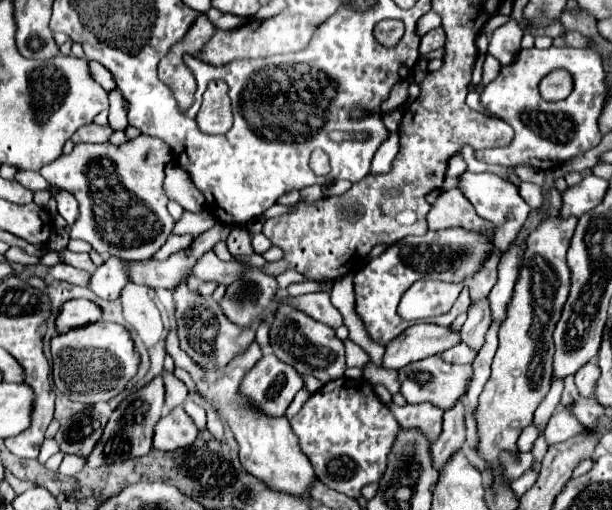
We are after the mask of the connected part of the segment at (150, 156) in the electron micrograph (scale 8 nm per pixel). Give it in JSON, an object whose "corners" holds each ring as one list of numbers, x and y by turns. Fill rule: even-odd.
{"corners":[[140,134,120,146,110,142,76,144,70,154,58,156,40,174,50,184,68,190,80,204,80,216,70,228,70,238,86,240,104,258,148,260,174,228,174,218,166,210,168,198,162,190,164,166,170,160,170,148,162,140]]}

